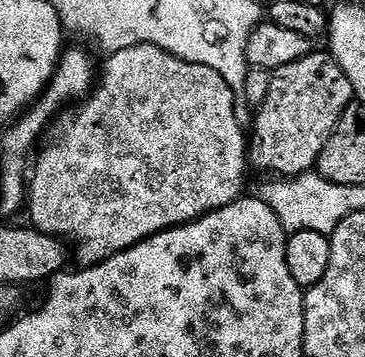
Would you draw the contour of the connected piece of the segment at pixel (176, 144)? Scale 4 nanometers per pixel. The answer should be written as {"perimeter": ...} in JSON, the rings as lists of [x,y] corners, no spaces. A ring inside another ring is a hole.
{"perimeter":[[[149,44],[118,50],[105,60],[108,61],[104,64],[104,73],[101,76],[99,73],[98,83],[87,99],[77,107],[81,108],[73,116],[61,115],[55,127],[47,133],[42,147],[35,153],[36,165],[33,168],[31,165],[30,179],[26,184],[26,213],[28,212],[29,218],[32,219],[29,220],[31,227],[51,236],[58,236],[65,242],[73,240],[76,243],[74,260],[77,260],[77,265],[80,266],[101,264],[116,253],[133,248],[135,244],[141,244],[142,241],[158,235],[159,232],[165,232],[168,228],[179,228],[182,224],[189,224],[191,220],[201,220],[211,212],[218,211],[219,208],[230,206],[245,195],[244,183],[248,180],[248,172],[250,173],[249,141],[246,139],[245,129],[236,117],[238,96],[230,90],[230,86],[226,86],[226,78],[222,78],[218,70],[210,70],[210,66],[186,62],[158,46]]]}

